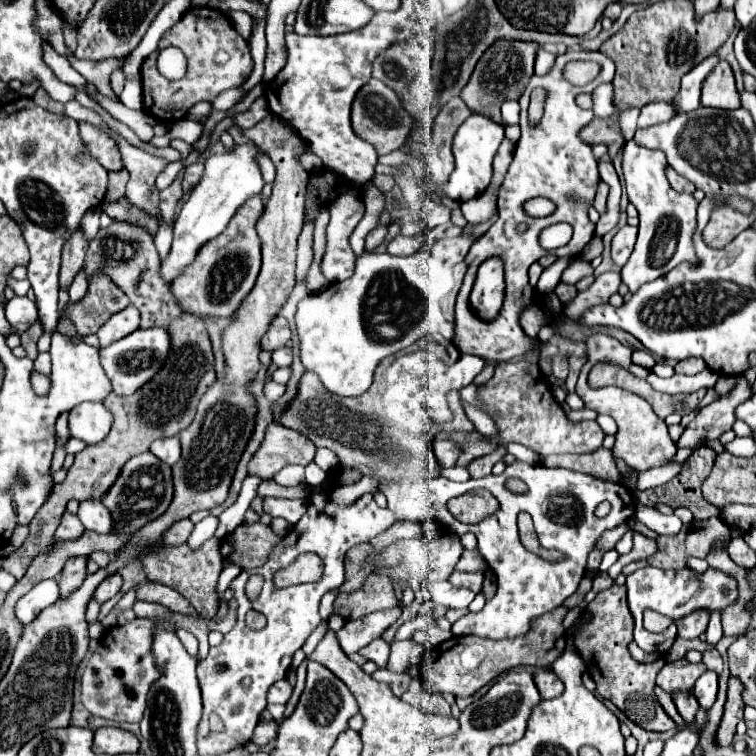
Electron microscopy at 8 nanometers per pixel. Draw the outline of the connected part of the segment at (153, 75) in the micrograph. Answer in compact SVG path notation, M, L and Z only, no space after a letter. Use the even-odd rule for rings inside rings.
M191 7L179 23L175 23L159 41L157 51L153 51L141 65L143 81L143 109L163 123L181 121L187 111L199 101L213 101L219 93L227 89L241 87L253 71L253 59L249 45L233 29L229 17L211 7ZM165 47L179 47L187 57L187 73L179 81L165 79L157 69L157 55Z

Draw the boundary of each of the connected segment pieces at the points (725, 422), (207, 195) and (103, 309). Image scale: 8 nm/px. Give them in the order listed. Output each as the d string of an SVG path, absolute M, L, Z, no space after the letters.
M737 377L735 389L713 401L711 405L703 407L697 417L687 425L685 433L677 441L677 447L695 447L701 439L719 439L723 431L729 431L735 423L735 407L751 397L751 387L747 385L745 377Z
M235 145L231 151L225 153L213 153L205 159L205 171L199 179L199 183L193 187L189 201L183 205L177 221L175 221L175 233L173 233L173 245L169 251L169 257L161 263L161 277L171 283L175 277L181 275L181 271L195 259L197 249L205 245L209 239L223 233L223 229L229 225L235 211L251 197L261 193L263 189L263 177L257 163L257 157L265 155L263 149L257 145Z
M97 277L85 295L83 301L77 305L69 305L65 309L65 315L69 315L75 321L75 327L79 331L79 337L97 333L97 329L117 311L125 309L129 305L127 295L117 289L109 277Z

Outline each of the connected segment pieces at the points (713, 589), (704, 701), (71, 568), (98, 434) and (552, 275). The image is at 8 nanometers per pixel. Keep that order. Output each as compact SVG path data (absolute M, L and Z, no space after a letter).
M643 567L643 569L637 569L635 573L631 573L627 577L625 587L627 587L629 609L635 617L635 643L647 653L657 651L661 655L665 655L671 649L675 635L677 635L677 627L675 627L675 623L671 623L669 629L663 633L649 633L643 627L643 611L645 609L651 609L655 613L661 613L661 615L677 621L695 609L701 609L701 607L705 607L709 611L723 609L737 599L737 581L725 573L715 571L715 569L707 569L703 575L699 575L693 569L663 571L657 567Z
M705 671L697 679L697 683L693 687L693 695L699 701L701 709L709 709L715 703L715 697L717 697L717 673Z
M73 557L65 563L61 579L59 579L59 591L61 597L69 597L69 593L73 593L75 589L81 587L81 581L85 579L87 571L85 571L85 559L83 557Z
M81 403L69 413L71 437L83 439L87 445L103 441L113 425L113 415L103 403Z
M559 257L553 265L549 265L547 269L543 269L541 277L539 277L539 283L537 283L537 291L539 293L551 293L557 283L559 283L559 277L563 273L563 269L571 263L571 257Z

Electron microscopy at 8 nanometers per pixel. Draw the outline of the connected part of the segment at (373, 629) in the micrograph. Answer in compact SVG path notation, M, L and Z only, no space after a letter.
M401 605L393 607L393 609L387 609L387 611L377 611L377 613L371 613L367 617L361 617L361 619L353 619L353 621L347 621L337 633L337 641L341 645L341 649L351 655L351 653L357 653L361 647L369 645L373 639L381 637L381 633L391 627L399 617L401 617Z

